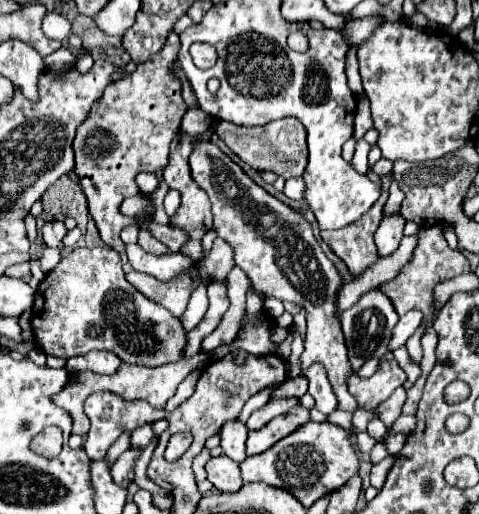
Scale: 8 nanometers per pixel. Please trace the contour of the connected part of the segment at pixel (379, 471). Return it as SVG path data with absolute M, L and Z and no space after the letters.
M388 455L379 463L372 466L370 473L370 484L374 486L378 491L382 488L385 483L386 476L394 464L396 458L404 459L404 456L395 457L393 455Z

